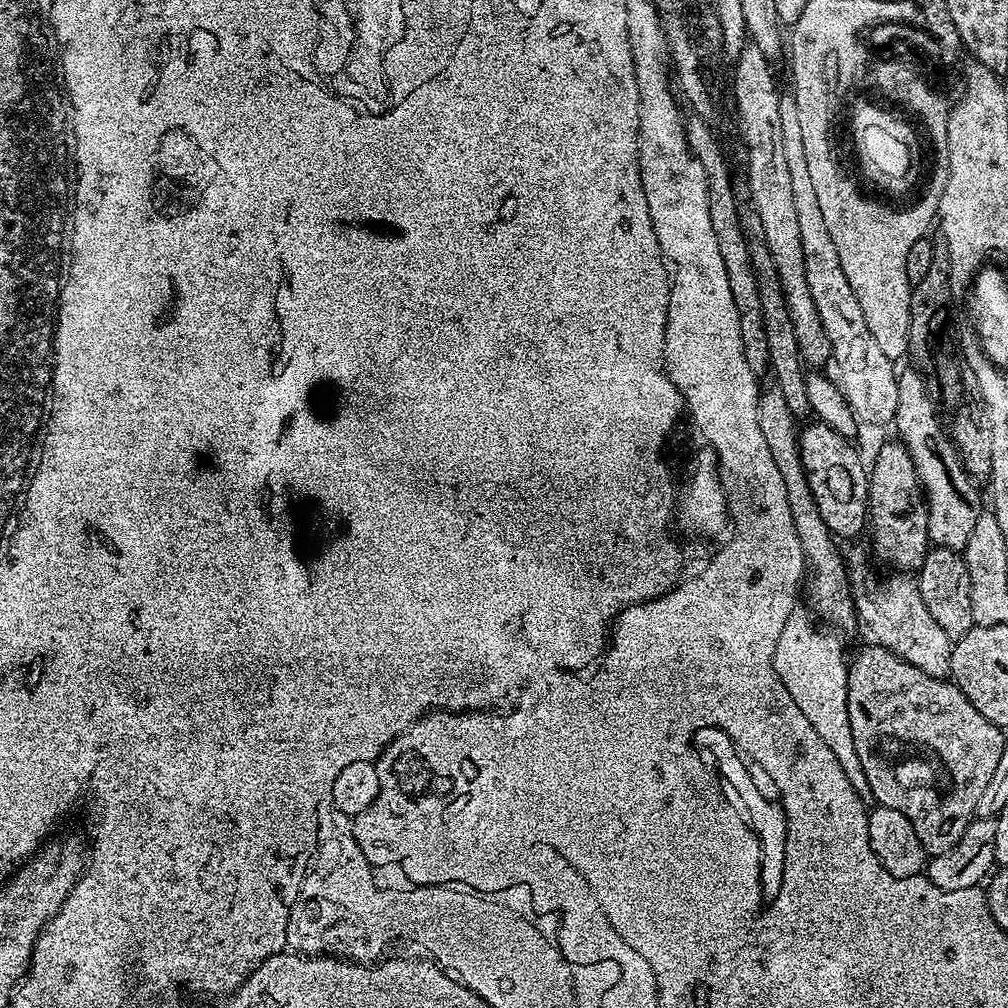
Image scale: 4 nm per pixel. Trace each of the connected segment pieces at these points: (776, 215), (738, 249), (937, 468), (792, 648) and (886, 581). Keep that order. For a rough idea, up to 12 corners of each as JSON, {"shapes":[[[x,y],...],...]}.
{"shapes":[[[747,43],[732,100],[748,155],[748,198],[793,319],[803,363],[830,338],[806,286],[781,95],[769,57]],[[685,123],[706,179],[711,232],[737,307],[743,354],[769,373],[761,298],[717,133]],[[901,371],[894,428],[928,539],[963,550],[982,511],[923,376]],[[803,610],[772,665],[794,706],[858,776],[841,637]],[[862,549],[846,556],[859,623],[930,678],[950,673],[953,641],[920,585],[875,576]]]}

